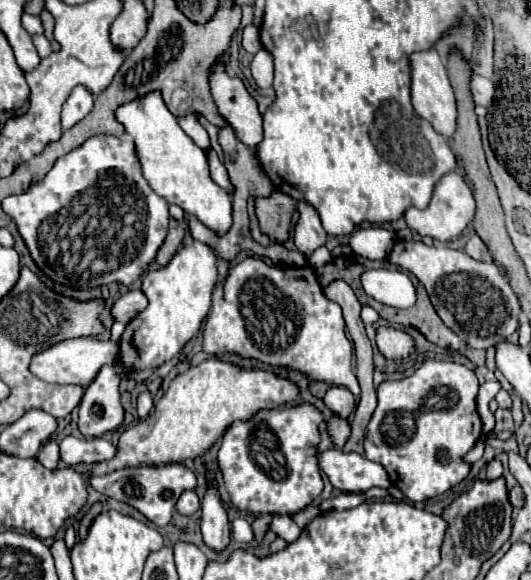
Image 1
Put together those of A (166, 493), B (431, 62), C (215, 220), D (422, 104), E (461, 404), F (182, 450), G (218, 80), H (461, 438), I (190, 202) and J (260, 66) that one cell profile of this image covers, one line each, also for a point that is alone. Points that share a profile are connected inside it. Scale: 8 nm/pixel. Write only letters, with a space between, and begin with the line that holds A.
A
B D
C I
E H
F
G
J

